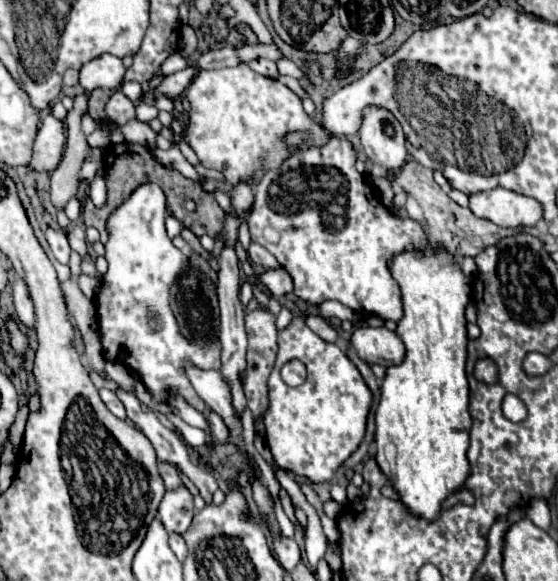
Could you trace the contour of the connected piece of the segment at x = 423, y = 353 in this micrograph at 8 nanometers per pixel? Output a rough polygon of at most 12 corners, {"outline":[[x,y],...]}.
{"outline":[[402,252],[376,410],[380,470],[416,518],[464,488],[470,284]]}

